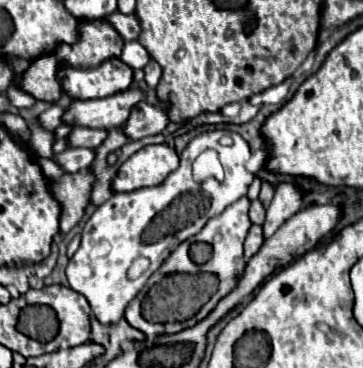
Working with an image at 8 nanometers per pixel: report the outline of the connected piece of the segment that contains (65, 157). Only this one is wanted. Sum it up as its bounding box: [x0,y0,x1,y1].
[52,148,94,172]

